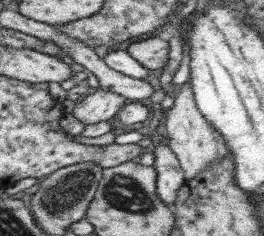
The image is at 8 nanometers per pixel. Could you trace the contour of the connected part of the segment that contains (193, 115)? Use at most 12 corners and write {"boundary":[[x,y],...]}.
{"boundary":[[191,79],[166,111],[169,148],[185,179],[228,160],[223,137],[203,117]]}

